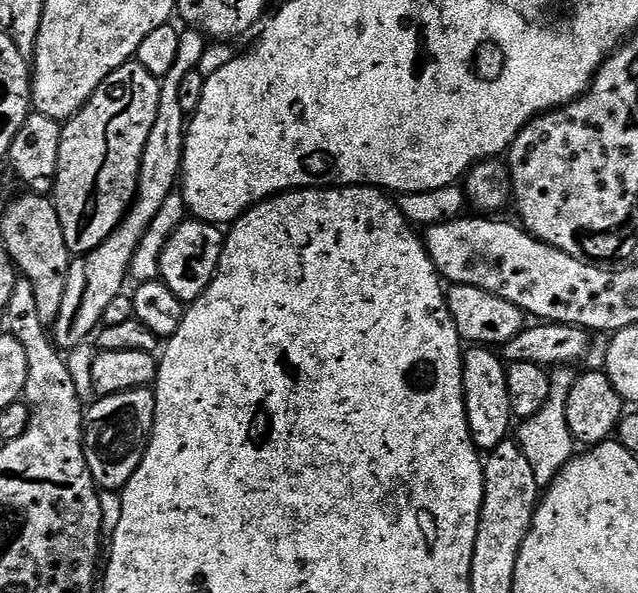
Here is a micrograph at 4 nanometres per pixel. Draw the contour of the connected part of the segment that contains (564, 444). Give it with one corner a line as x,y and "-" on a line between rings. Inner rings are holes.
558,366
550,372
550,391
541,409
534,415
524,418
520,422
520,429
516,430
515,439
518,441
525,457
532,464
533,475
541,487
551,484
551,481
558,475
574,456
575,442
572,433
569,431
566,418
566,408
569,401
569,392
572,391
577,373
570,366

